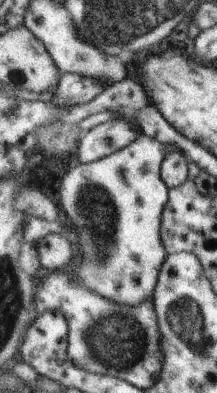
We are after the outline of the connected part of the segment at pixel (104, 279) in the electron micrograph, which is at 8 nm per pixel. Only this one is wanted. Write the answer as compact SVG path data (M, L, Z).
M142 133L138 140L128 144L126 148L122 148L120 152L112 154L112 156L106 156L98 162L81 163L74 162L72 168L66 173L63 178L62 186L60 190L56 193L56 197L60 203L61 208L67 215L68 222L73 228L74 240L77 241L78 246L80 246L81 257L79 258L78 265L76 265L74 272L76 272L76 278L80 281L80 284L86 288L86 290L92 290L108 300L114 300L116 304L127 304L128 306L140 306L144 304L146 300L156 300L156 288L159 287L160 275L163 274L164 264L167 263L168 258L170 258L171 253L164 242L164 213L167 211L168 203L171 202L171 188L168 186L166 180L163 177L163 164L167 159L168 154L172 150L177 150L177 146L174 144L164 144L163 140L159 137L151 137Z

